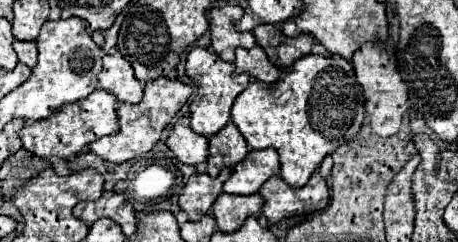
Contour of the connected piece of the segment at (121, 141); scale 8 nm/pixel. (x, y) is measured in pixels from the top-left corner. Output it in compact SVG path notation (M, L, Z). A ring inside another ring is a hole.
M156 78L150 80L144 86L144 98L138 104L120 104L118 106L118 120L120 120L120 132L112 136L102 136L96 142L92 142L90 150L94 150L100 158L108 162L126 162L132 158L138 158L146 152L150 152L156 142L160 140L162 130L170 124L174 114L184 106L184 102L192 96L192 86L180 82L180 80L170 80L170 78Z

